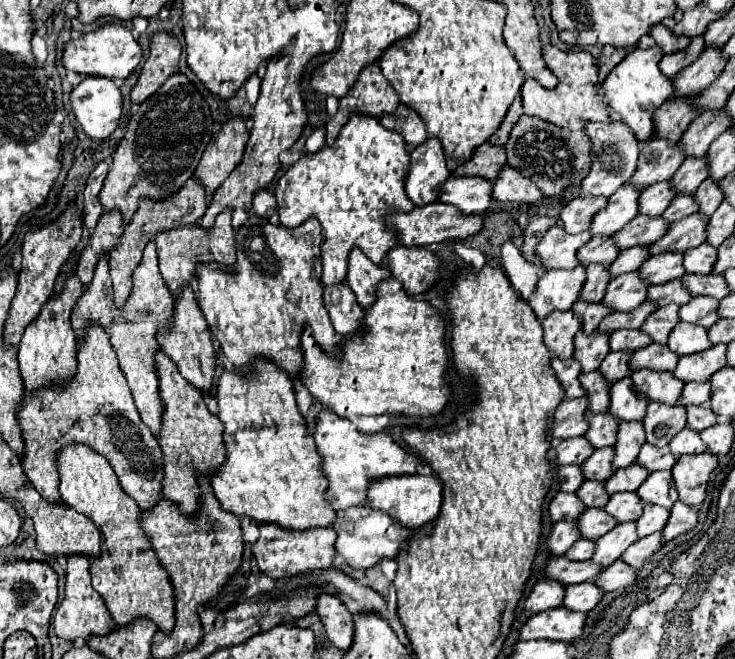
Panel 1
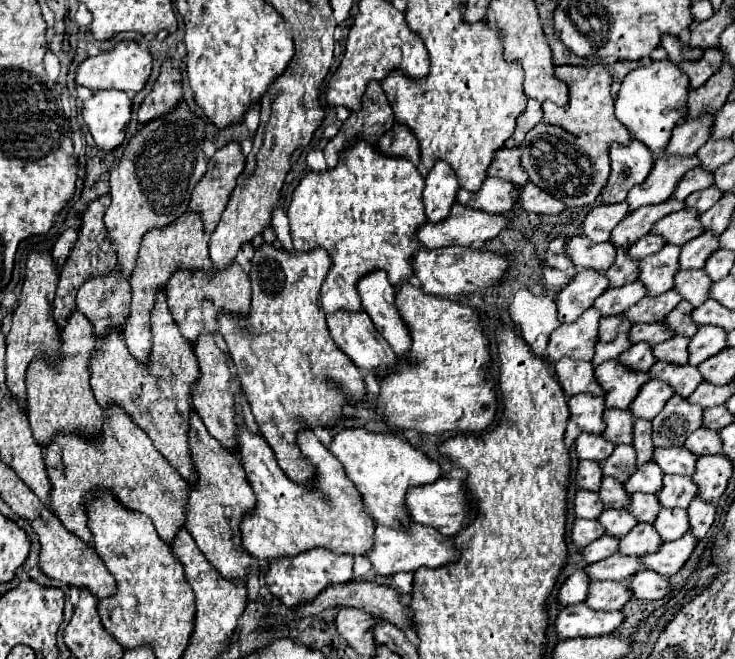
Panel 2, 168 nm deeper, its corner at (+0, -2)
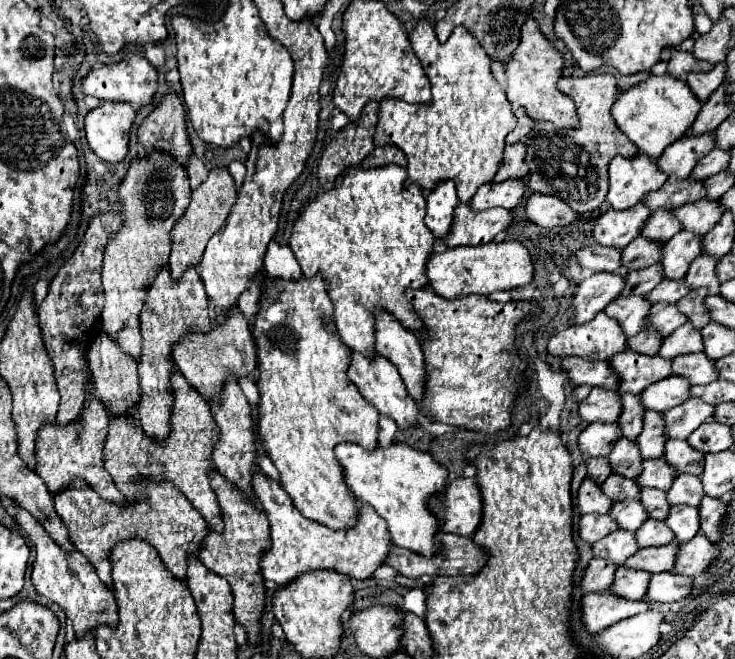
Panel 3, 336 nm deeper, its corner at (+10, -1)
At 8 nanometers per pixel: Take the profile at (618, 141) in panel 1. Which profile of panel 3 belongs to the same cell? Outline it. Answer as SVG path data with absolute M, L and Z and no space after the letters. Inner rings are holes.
M643 153L635 157L617 155L609 161L609 193L607 203L613 209L629 209L637 205L645 193L659 189L667 177Z

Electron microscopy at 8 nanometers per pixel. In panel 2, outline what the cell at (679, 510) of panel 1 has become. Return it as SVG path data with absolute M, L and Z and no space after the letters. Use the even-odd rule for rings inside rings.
M695 498L691 506L687 508L687 512L689 512L689 522L691 522L689 532L701 540L709 532L715 520L715 506L711 502L705 502L703 498Z

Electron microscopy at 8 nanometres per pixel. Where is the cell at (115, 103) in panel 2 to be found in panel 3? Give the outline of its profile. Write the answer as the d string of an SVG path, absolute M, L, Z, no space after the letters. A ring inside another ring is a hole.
M101 101L85 117L85 137L89 147L109 163L123 161L127 155L129 129L135 119L131 103Z

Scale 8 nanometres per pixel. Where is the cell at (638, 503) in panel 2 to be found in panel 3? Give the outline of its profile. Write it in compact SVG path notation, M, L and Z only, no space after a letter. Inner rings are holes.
M641 489L641 505L645 507L645 511L649 513L651 519L665 519L667 511L669 511L669 503L665 499L665 493L659 489Z

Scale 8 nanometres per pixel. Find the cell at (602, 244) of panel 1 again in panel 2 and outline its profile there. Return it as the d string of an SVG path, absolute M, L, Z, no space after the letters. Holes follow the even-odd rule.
M671 198L661 204L643 206L633 214L629 214L623 222L619 222L619 226L615 226L615 230L611 232L611 242L617 248L629 248L637 238L645 236L657 220L661 220L671 212L679 212L683 208L685 208L683 200L671 200Z

